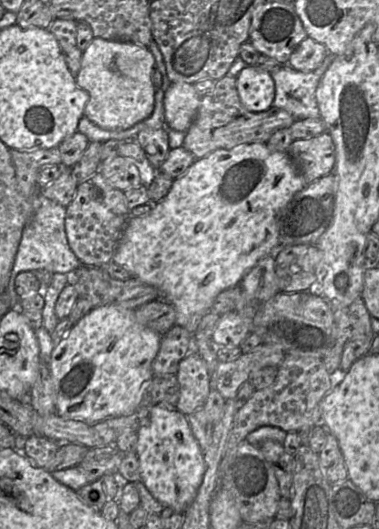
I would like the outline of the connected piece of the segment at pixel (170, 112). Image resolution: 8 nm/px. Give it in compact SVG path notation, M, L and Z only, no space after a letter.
M172 82L164 94L166 127L186 132L195 118L201 97L193 83Z

